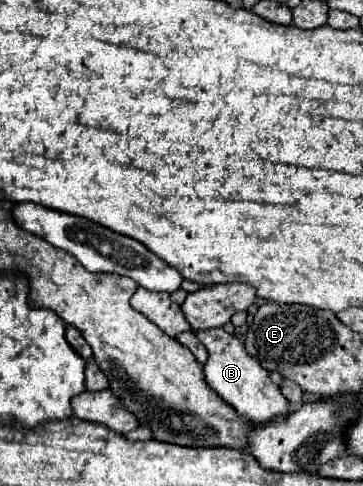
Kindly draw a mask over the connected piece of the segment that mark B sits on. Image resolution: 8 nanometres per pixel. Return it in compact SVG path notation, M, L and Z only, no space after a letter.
M211 328L203 332L195 332L197 338L205 344L209 358L203 366L207 384L227 402L231 404L241 416L247 416L255 424L269 424L277 420L285 420L291 412L289 402L283 398L281 390L269 380L269 372L247 354L241 340L237 340L233 334L227 334L223 328Z

